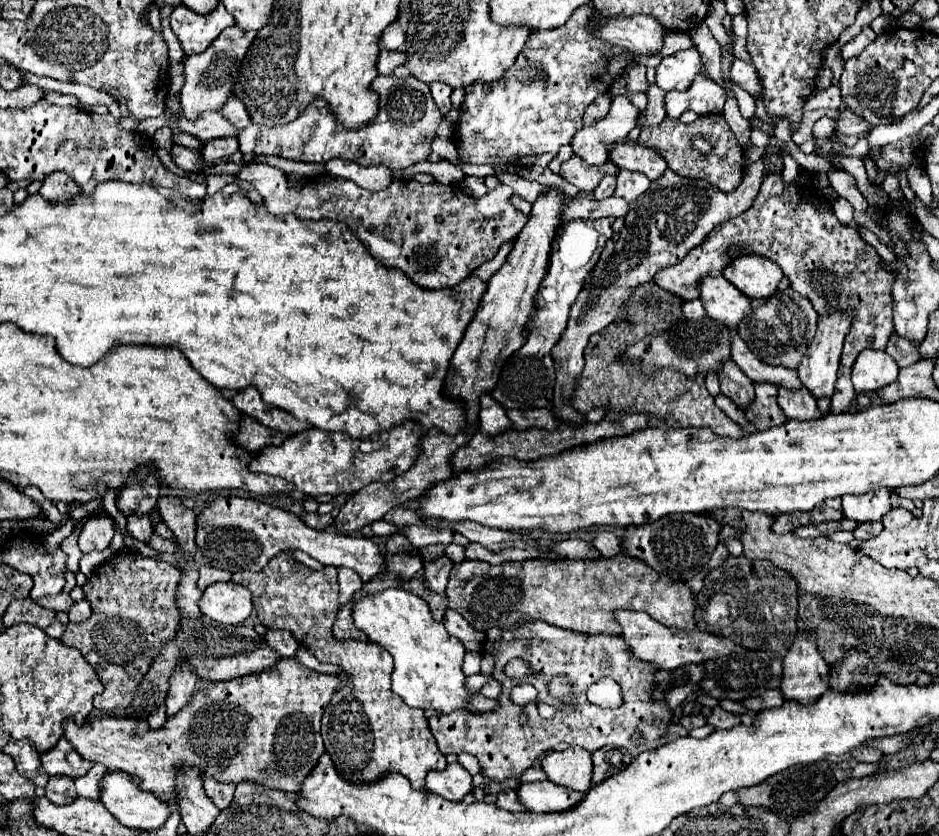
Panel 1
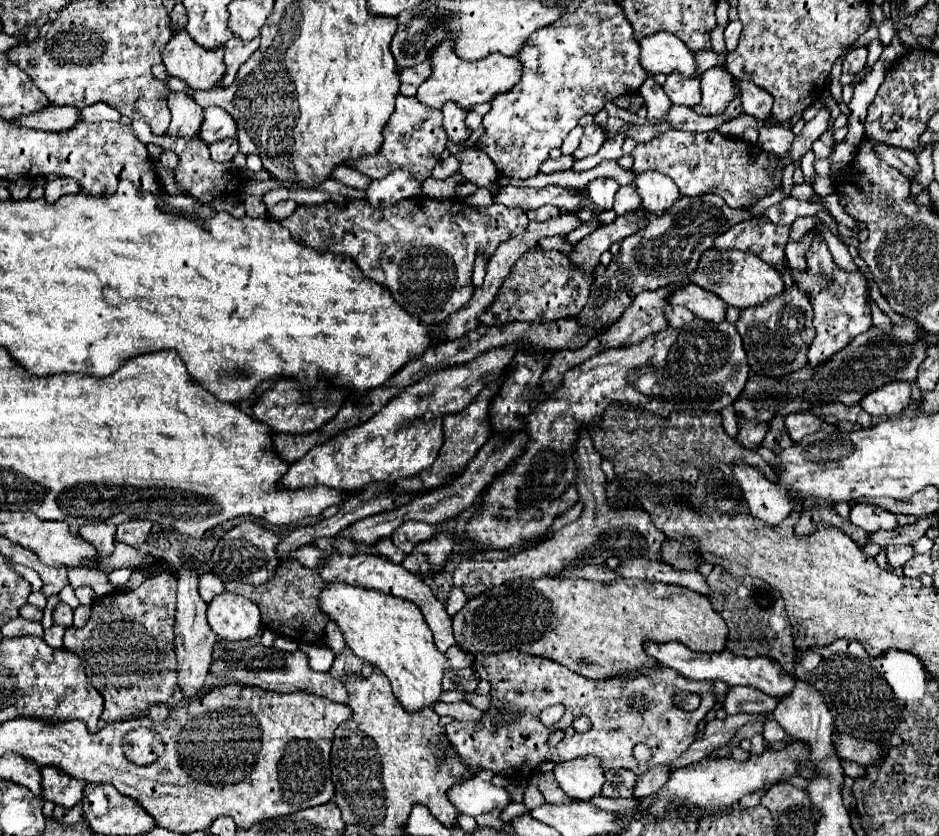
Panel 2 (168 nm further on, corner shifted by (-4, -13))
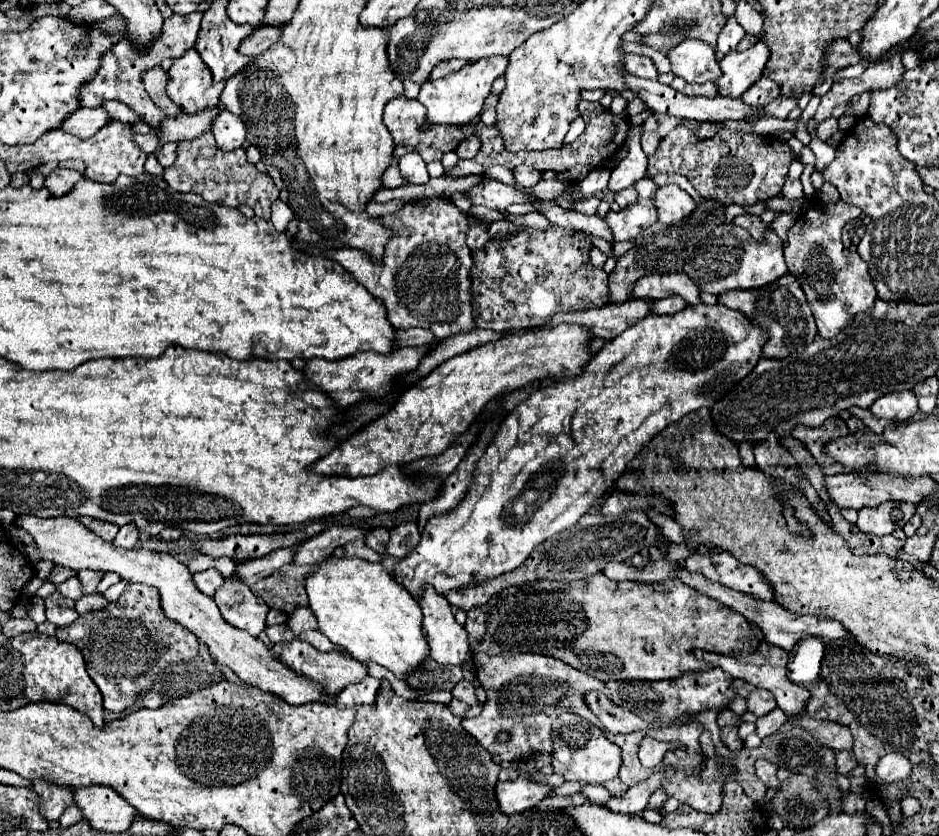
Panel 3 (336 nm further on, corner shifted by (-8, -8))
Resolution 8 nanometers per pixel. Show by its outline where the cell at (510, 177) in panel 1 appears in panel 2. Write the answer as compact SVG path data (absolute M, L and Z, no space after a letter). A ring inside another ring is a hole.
M451 140L447 142L447 149L452 156L458 158L460 162L460 172L468 182L474 182L480 188L490 190L492 194L496 194L498 186L498 170L494 166L494 162L486 156L484 150L480 148L466 148L466 150L458 150Z

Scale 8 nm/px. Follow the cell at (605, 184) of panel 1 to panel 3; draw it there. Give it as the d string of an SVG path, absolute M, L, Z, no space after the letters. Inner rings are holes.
M628 137L628 147L630 147L630 153L610 173L608 191L612 191L612 193L618 193L618 191L630 187L634 181L638 181L646 175L646 155L644 155L640 143L630 141L630 137Z

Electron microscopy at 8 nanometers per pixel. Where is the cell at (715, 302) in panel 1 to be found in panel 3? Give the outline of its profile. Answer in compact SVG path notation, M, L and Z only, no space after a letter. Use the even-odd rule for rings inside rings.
M670 273L670 275L648 275L642 277L632 295L636 299L664 299L670 295L682 297L688 305L702 303L700 289L694 281L686 277L686 273Z

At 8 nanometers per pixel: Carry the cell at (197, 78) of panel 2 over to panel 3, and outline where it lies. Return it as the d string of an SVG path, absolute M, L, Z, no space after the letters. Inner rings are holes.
M190 49L182 57L174 59L168 69L168 97L184 109L184 113L196 113L206 107L216 107L220 103L222 85L214 85L208 65L200 61L200 55Z

